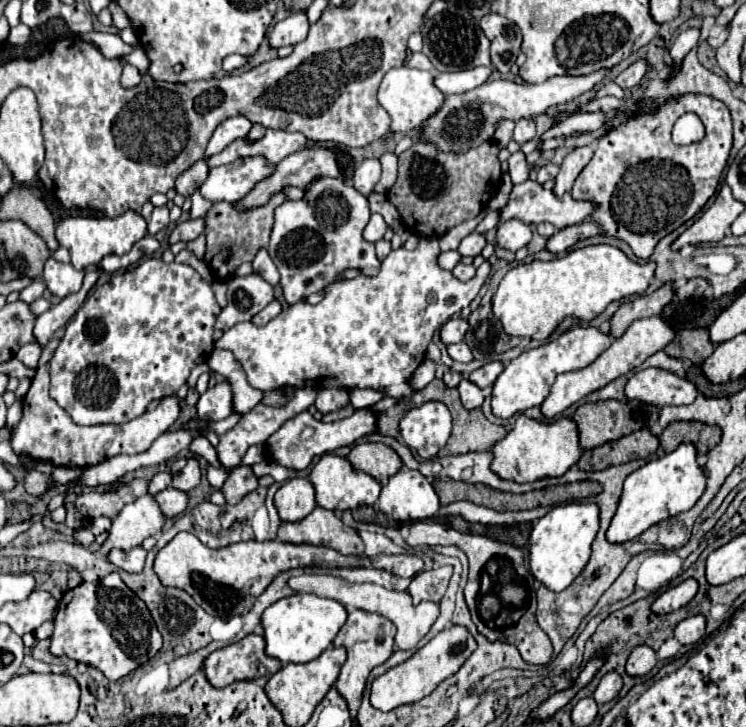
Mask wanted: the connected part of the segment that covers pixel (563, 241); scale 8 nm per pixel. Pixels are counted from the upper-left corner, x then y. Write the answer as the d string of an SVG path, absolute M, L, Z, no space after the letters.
M585 220L581 224L575 224L575 226L567 226L563 230L559 230L557 234L553 234L549 240L547 240L547 250L553 252L553 254L563 254L567 252L571 246L575 246L579 240L583 238L591 238L591 236L597 236L601 234L601 228L591 222L591 220Z

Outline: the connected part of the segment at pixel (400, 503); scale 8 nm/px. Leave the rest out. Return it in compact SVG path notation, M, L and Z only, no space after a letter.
M403 468L381 488L377 508L397 522L429 520L439 512L439 496L419 470Z

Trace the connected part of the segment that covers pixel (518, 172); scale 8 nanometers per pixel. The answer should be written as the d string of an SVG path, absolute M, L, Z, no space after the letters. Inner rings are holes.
M515 152L509 156L509 176L513 184L521 184L525 180L529 180L529 166L525 162L525 154L523 152Z

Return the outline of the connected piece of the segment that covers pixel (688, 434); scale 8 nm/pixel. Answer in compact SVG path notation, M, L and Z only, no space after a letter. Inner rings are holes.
M671 422L659 436L659 442L665 452L675 450L683 442L691 442L699 454L705 454L721 442L721 428L703 422Z

